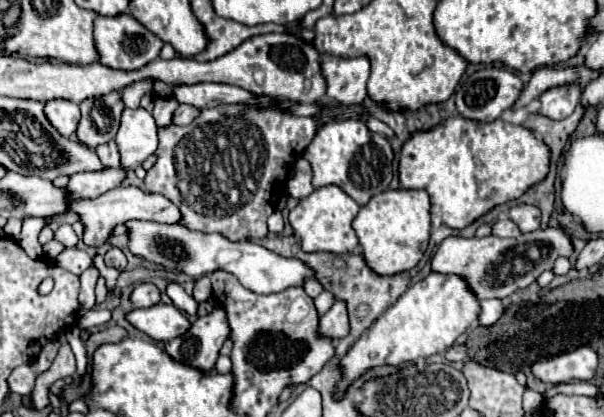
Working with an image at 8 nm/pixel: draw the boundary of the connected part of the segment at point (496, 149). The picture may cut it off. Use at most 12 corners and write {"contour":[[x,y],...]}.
{"contour":[[451,117],[401,149],[405,189],[463,229],[549,173],[531,129]]}

